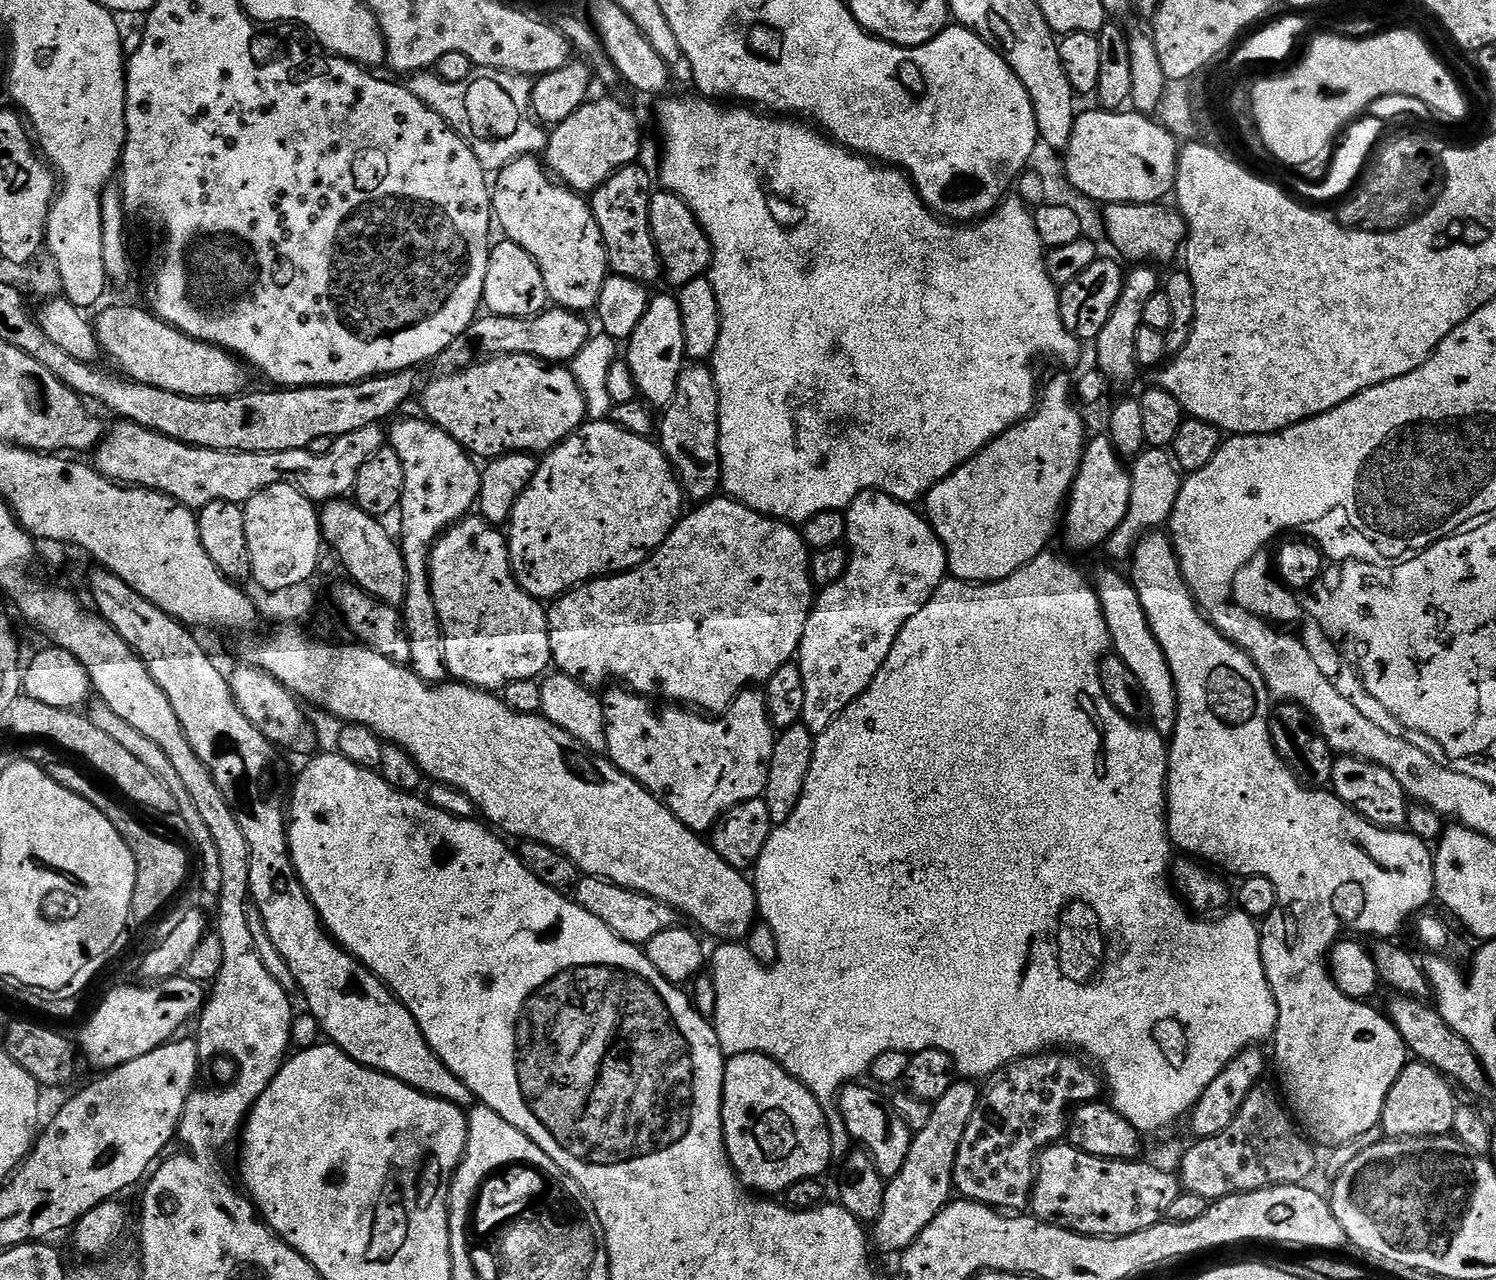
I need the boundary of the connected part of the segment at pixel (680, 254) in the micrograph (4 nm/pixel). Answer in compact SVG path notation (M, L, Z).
M653 191L650 198L650 230L654 238L656 252L660 255L663 279L678 290L690 282L701 279L711 269L712 247L696 215L672 192Z

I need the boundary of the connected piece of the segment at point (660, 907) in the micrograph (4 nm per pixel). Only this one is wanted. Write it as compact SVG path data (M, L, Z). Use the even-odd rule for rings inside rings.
M584 876L574 889L574 899L598 918L598 922L606 922L610 930L627 944L646 946L654 934L662 934L662 930L677 927L678 913L666 902L658 898L650 898L641 892L631 892L629 888L620 888L611 884L609 880L602 880L599 876Z

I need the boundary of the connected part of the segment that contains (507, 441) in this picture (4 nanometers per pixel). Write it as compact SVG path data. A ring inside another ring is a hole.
M494 356L474 362L469 368L440 374L437 380L427 384L428 381L418 396L424 407L423 415L476 458L495 458L511 452L547 454L585 423L588 415L583 393L571 371L564 366L535 360L532 356Z

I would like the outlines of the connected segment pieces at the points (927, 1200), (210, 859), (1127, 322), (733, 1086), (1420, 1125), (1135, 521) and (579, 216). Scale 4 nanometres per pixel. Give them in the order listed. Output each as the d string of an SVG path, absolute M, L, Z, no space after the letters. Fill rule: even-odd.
M957 1078L931 1105L932 1113L927 1125L912 1137L912 1145L906 1154L906 1162L897 1176L891 1177L884 1186L884 1209L874 1221L874 1248L880 1252L902 1254L938 1218L938 1214L953 1199L954 1162L962 1146L962 1134L980 1101L981 1089L975 1088L968 1078Z
M98 698L93 699L91 704L92 709L87 709L86 715L94 722L94 726L98 726L98 730L104 731L105 734L110 734L110 738L114 738L114 742L118 742L118 746L126 746L126 750L130 750L130 754L134 754L134 758L138 758L138 762L142 762L142 766L147 766L157 778L162 778L162 783L170 789L170 794L174 794L176 812L184 819L185 826L192 831L192 836L196 839L197 846L200 847L200 856L204 859L204 872L208 875L208 888L212 894L219 893L220 871L218 870L218 850L214 846L214 838L210 838L210 830L206 830L206 822L202 822L202 817L198 815L198 809L195 808L180 775L174 771L174 765L170 763L170 758L166 758L164 751L154 742L150 742L150 738L146 738L146 734L138 734L138 730L134 730L134 726L129 726L123 718L118 718L118 714L114 714L114 710L110 710L110 706L106 706Z
M1136 266L1131 269L1124 278L1122 294L1118 298L1118 306L1106 318L1106 326L1102 326L1102 334L1098 334L1094 341L1096 347L1095 367L1113 385L1128 384L1138 373L1136 355L1134 354L1134 338L1138 330L1144 324L1142 309L1148 305L1150 298L1154 298L1156 292L1161 291L1162 276L1152 266Z
M747 1052L731 1057L724 1065L724 1101L722 1102L724 1145L728 1161L741 1181L749 1189L760 1194L787 1193L794 1182L823 1177L832 1160L834 1141L824 1117L824 1105L810 1094L810 1090L798 1082L776 1060Z
M1409 1062L1398 1074L1398 1082L1390 1086L1386 1102L1382 1106L1379 1127L1385 1137L1397 1140L1407 1136L1447 1136L1454 1126L1454 1114L1458 1107L1457 1089L1436 1068L1429 1064Z
M1148 448L1136 457L1130 468L1130 507L1119 527L1104 545L1104 551L1116 562L1127 563L1132 559L1136 541L1146 533L1163 527L1170 519L1174 503L1180 493L1183 479L1171 455L1165 449Z
M520 156L495 173L492 194L492 215L505 237L513 240L542 270L542 282L546 282L548 299L555 307L571 312L588 314L595 309L602 294L602 286L610 275L606 250L598 222L594 218L589 201L579 192L550 178L545 165L536 156Z

